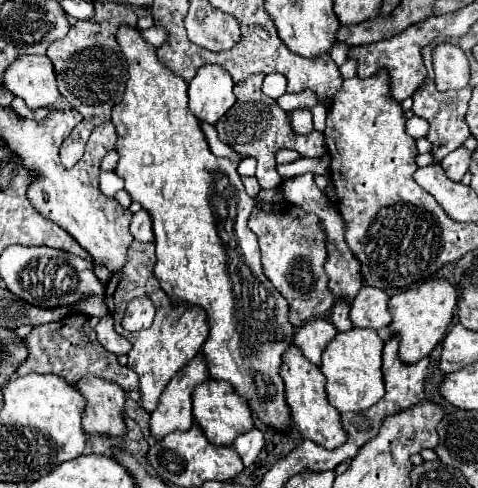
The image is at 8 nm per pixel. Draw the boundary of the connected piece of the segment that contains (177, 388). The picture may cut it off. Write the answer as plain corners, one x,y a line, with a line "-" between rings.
201,354
175,374
173,382
169,382
169,386
165,388
165,394
161,394
157,410
151,412
149,430
155,440
161,440
175,430
185,432
193,426
191,394
195,386
199,386
207,378
209,374

